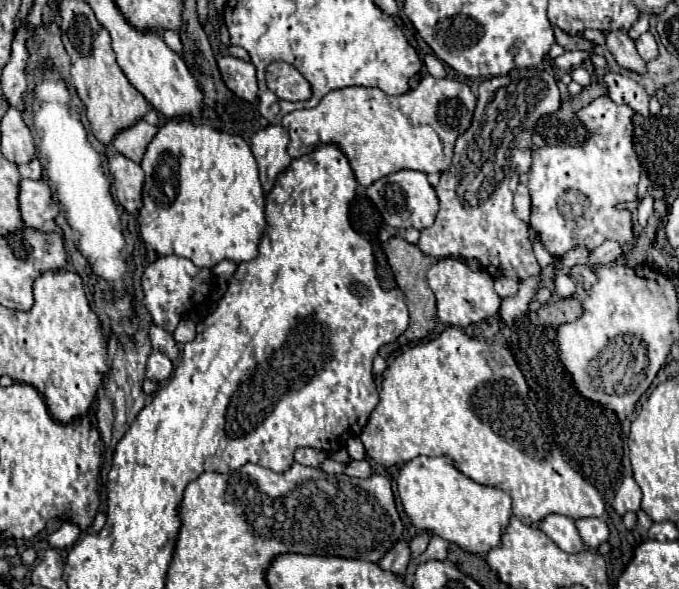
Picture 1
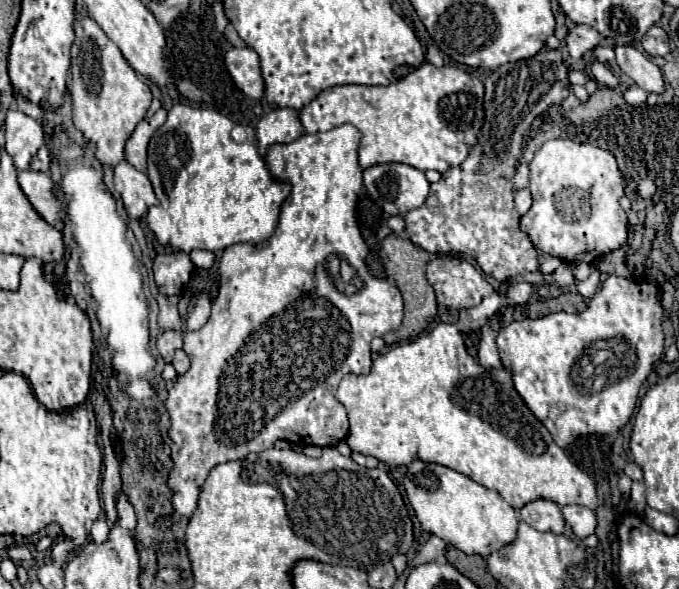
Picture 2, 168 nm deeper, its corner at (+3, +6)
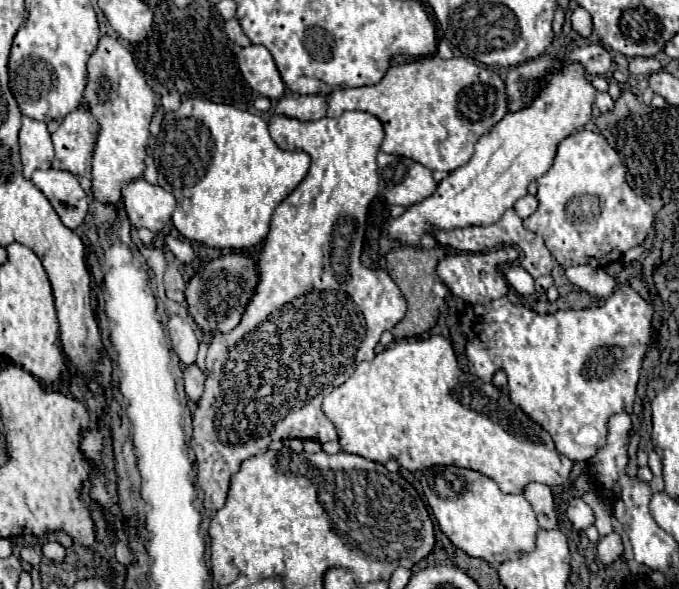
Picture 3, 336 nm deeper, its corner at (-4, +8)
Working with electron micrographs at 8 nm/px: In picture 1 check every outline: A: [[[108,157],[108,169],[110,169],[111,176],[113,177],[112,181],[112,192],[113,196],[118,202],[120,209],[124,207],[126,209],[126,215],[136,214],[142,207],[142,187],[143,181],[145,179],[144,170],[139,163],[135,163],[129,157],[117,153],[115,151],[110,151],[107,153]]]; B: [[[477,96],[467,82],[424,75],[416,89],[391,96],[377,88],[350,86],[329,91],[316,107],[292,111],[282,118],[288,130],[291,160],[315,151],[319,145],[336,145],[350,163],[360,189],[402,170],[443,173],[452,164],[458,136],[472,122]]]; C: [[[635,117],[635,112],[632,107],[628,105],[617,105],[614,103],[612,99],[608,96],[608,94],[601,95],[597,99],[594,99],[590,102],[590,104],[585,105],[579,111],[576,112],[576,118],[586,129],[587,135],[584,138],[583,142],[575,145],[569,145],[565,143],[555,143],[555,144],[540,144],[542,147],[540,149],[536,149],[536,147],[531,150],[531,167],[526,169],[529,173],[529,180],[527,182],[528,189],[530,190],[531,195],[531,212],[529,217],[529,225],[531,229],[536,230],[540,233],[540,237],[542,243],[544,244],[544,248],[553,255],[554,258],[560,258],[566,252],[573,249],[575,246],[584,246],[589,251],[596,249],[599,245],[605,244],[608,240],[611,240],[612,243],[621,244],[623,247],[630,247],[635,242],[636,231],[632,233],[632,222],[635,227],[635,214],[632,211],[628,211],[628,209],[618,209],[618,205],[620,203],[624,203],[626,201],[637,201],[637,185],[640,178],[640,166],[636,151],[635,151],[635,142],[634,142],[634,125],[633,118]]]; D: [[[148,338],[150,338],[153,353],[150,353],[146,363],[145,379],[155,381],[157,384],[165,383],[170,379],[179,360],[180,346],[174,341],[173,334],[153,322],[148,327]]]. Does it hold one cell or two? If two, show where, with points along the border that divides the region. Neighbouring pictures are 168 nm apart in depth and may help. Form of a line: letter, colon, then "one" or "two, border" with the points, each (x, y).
A: one
B: one
C: one
D: two, border (153, 351), (163, 352), (175, 363)

